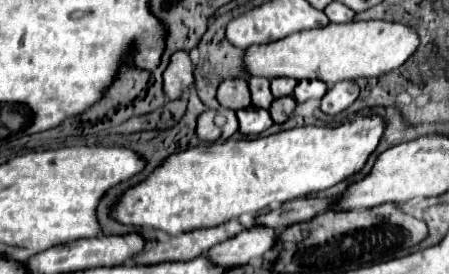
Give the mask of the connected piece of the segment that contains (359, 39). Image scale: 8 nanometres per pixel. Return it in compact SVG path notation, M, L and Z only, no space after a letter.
M351 21L351 23L329 23L327 27L319 29L307 29L307 31L297 31L285 39L267 43L267 45L251 45L245 49L243 57L243 69L251 77L293 77L297 81L301 79L319 79L325 81L327 85L339 83L339 81L355 81L359 78L372 78L385 75L397 67L401 67L419 47L419 35L415 33L413 27L401 25L401 23L391 23L391 21Z

